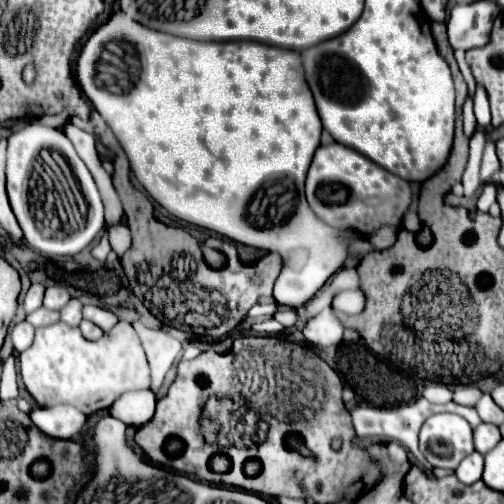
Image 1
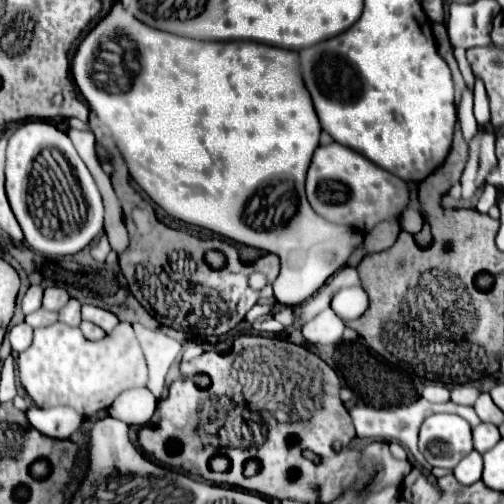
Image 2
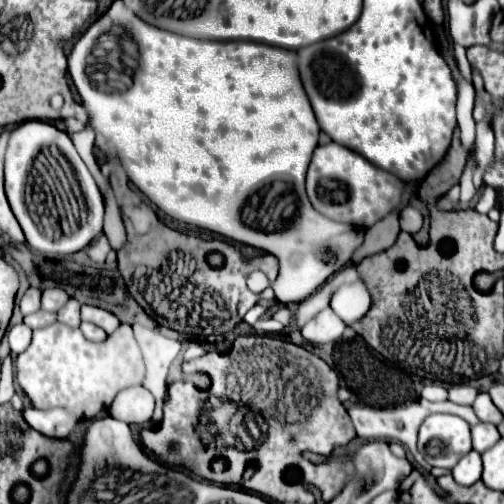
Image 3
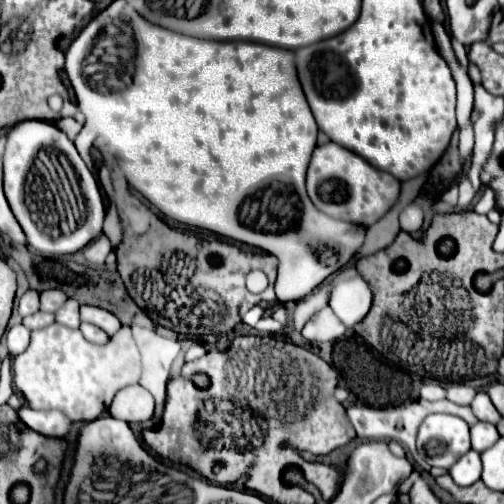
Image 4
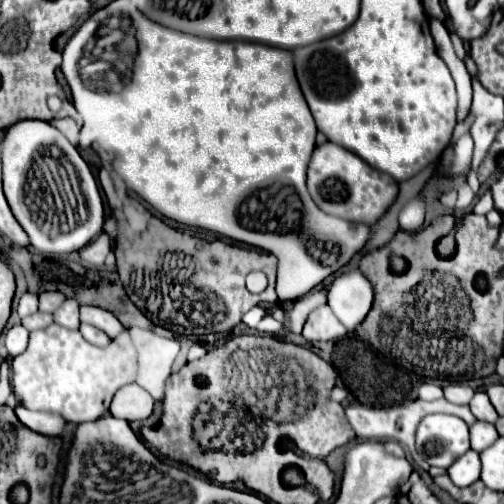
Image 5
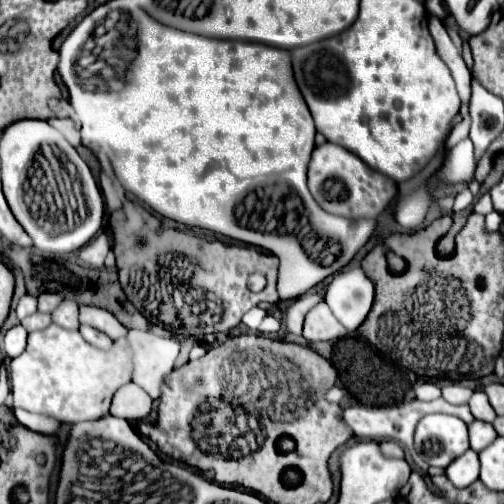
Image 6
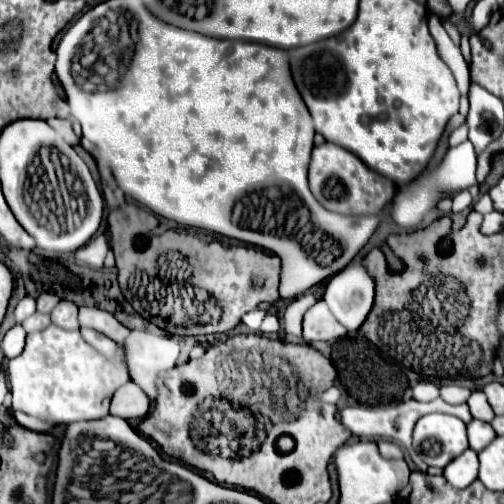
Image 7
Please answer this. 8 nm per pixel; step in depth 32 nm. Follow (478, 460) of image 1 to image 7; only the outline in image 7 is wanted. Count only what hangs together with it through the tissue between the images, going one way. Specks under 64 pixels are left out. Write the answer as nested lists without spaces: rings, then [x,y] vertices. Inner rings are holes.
[[[464,450],[452,464],[444,468],[444,478],[454,488],[466,488],[478,478],[478,456],[474,450]]]

